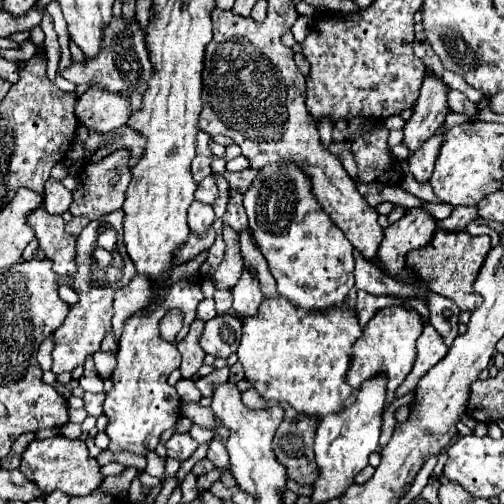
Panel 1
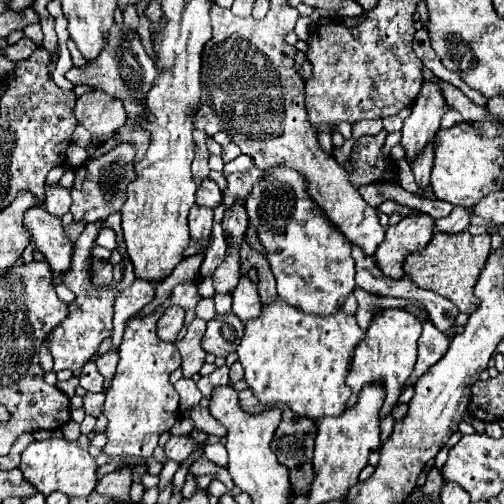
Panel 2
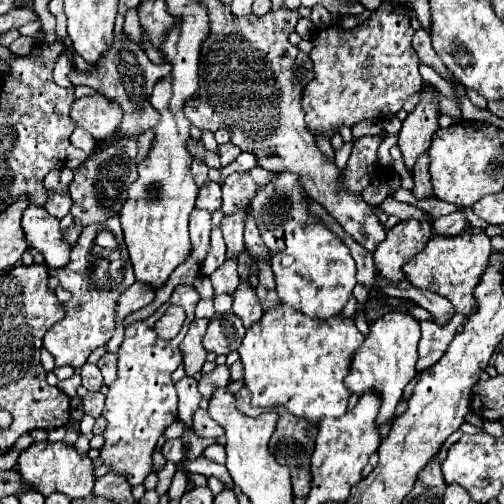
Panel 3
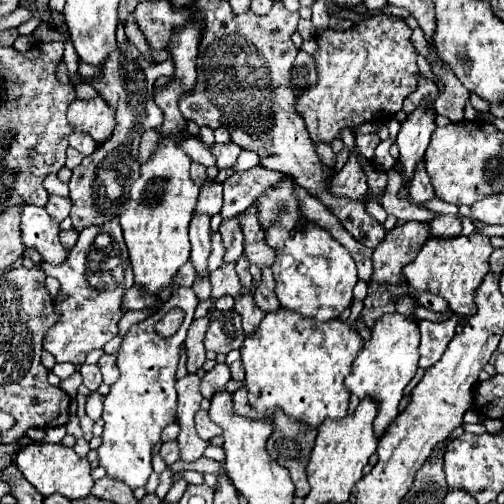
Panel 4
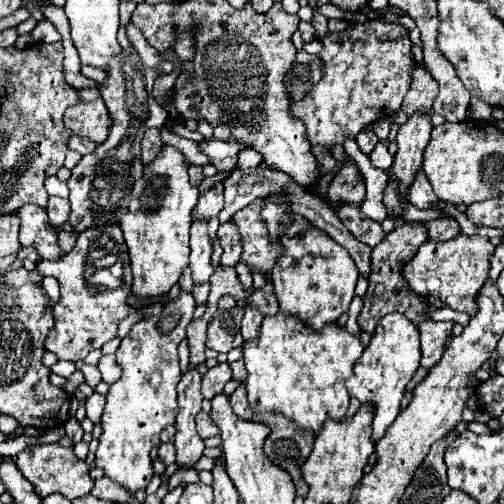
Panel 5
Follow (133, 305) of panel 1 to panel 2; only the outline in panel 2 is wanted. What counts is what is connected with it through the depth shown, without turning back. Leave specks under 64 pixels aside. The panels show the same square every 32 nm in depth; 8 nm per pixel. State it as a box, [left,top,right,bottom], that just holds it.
[112,280,154,352]

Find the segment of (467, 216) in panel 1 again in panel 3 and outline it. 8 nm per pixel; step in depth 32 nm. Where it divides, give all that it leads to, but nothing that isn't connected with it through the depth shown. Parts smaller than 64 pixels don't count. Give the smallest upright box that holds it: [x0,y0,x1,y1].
[432,210,466,236]

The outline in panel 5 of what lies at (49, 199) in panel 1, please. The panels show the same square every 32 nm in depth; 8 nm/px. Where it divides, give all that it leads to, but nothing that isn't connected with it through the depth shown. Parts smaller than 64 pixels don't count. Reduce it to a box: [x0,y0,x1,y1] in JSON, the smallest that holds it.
[48,198,70,232]

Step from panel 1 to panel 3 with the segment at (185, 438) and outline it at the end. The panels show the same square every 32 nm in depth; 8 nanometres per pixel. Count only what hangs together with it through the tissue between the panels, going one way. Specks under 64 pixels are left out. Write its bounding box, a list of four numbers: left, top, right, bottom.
[160,438,184,462]

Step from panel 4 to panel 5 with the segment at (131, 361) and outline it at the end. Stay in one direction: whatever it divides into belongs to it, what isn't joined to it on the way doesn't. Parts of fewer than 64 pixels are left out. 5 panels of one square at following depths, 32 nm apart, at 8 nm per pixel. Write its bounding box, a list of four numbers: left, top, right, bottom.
[94,290,196,496]

